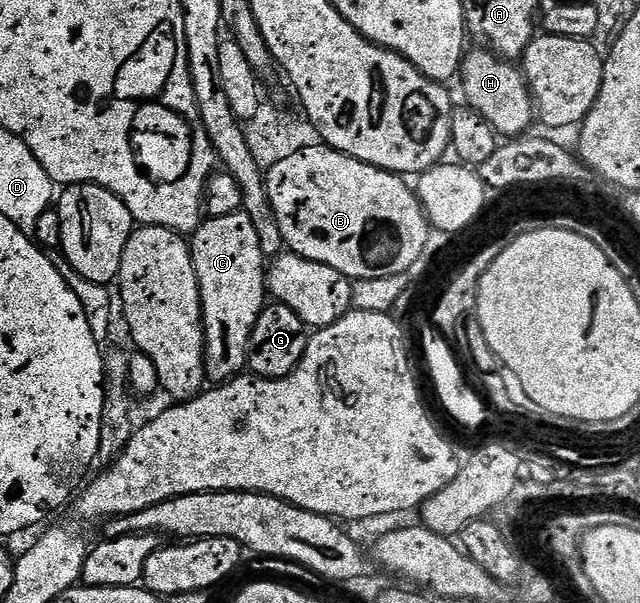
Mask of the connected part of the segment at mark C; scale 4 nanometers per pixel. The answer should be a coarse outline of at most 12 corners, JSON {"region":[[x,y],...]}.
{"region":[[245,211],[188,244],[206,375],[247,368],[268,304],[268,259]]}

